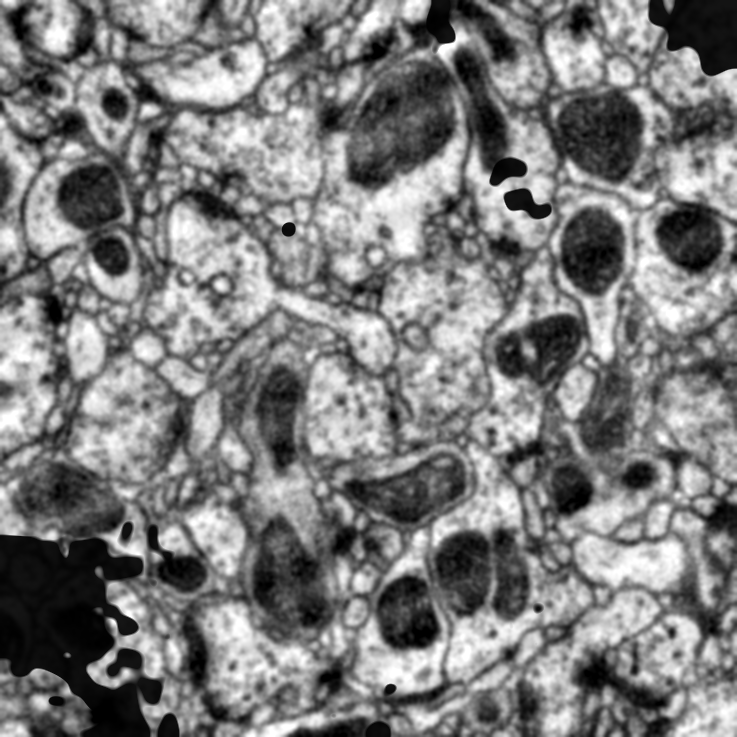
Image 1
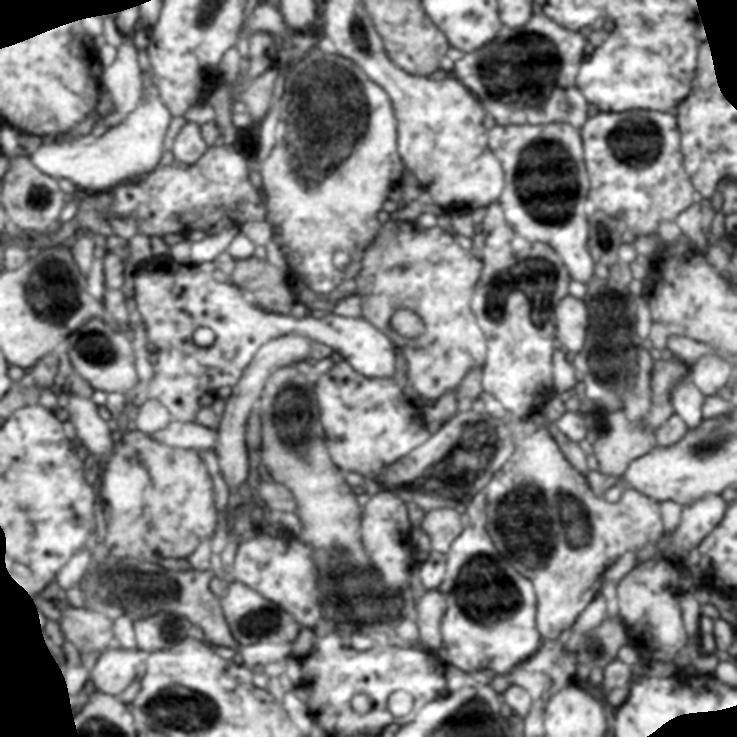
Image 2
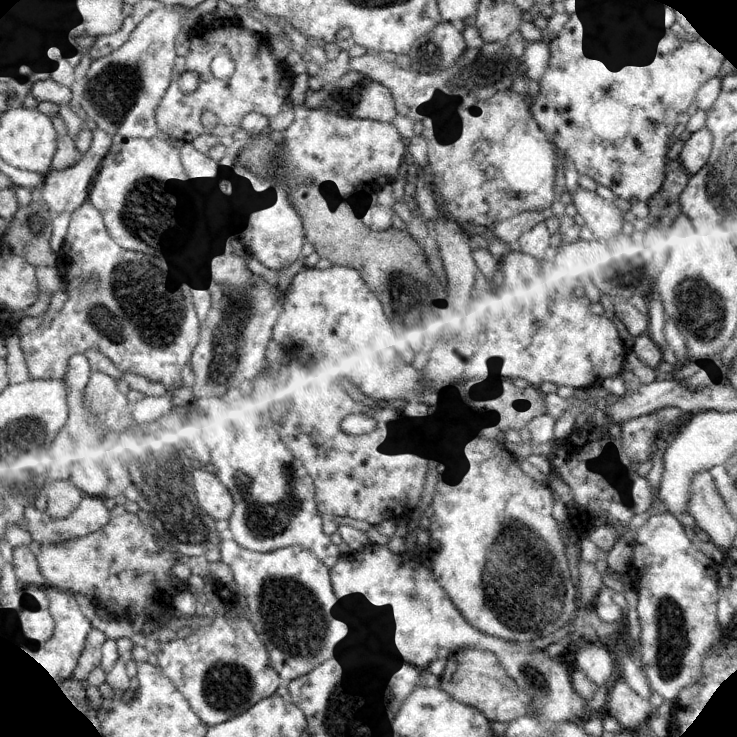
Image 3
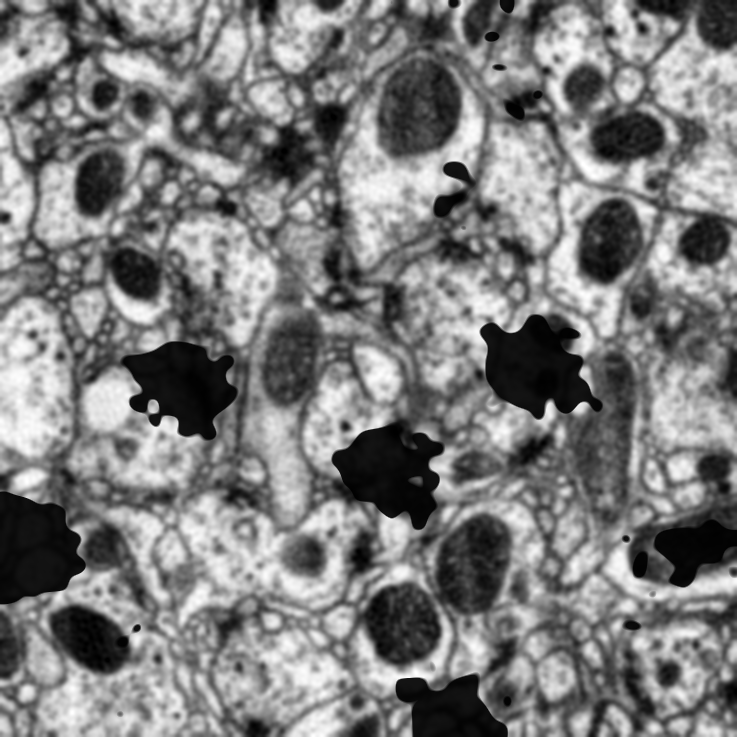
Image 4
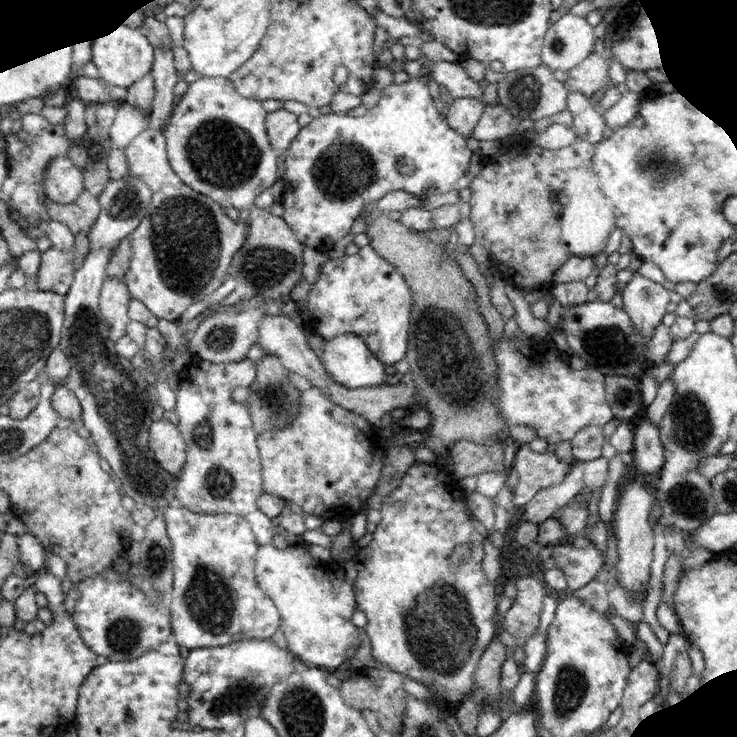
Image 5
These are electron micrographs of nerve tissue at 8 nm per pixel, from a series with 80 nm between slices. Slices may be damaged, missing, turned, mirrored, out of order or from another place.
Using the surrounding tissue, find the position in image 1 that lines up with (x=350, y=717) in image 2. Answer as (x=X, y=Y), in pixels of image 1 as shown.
(x=238, y=692)

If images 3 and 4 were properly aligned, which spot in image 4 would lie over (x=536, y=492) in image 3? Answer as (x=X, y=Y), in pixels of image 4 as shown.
(x=342, y=168)

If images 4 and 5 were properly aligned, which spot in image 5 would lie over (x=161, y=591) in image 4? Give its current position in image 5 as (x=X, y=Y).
(x=453, y=76)

